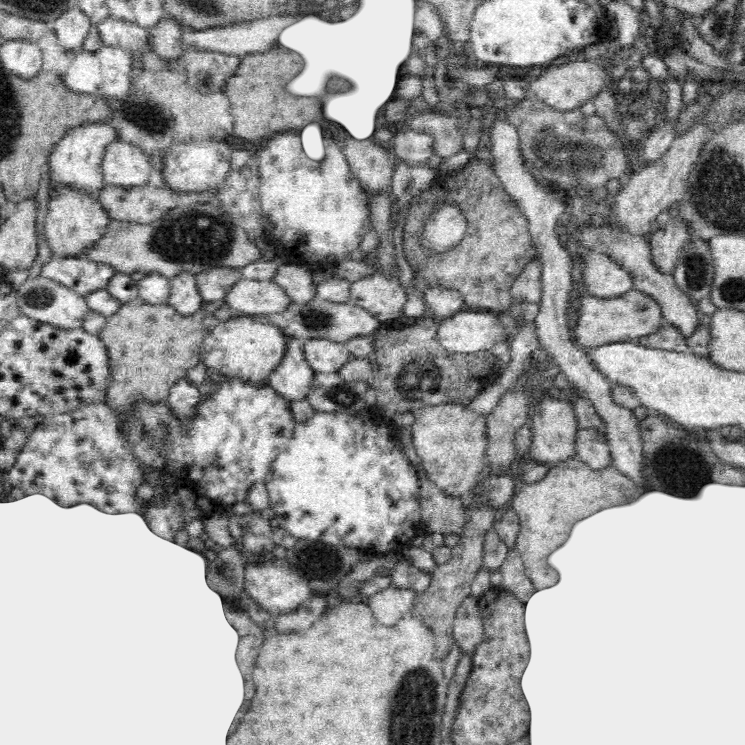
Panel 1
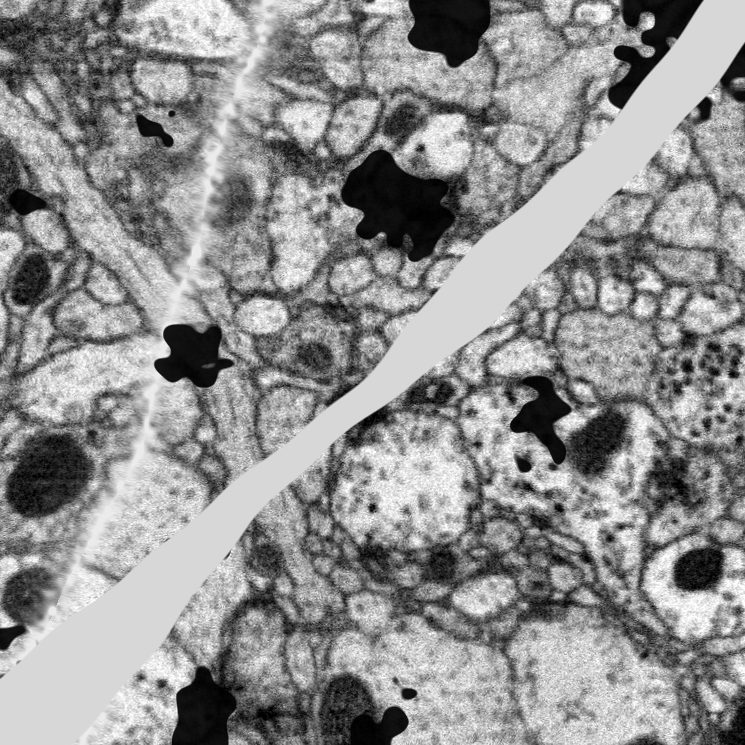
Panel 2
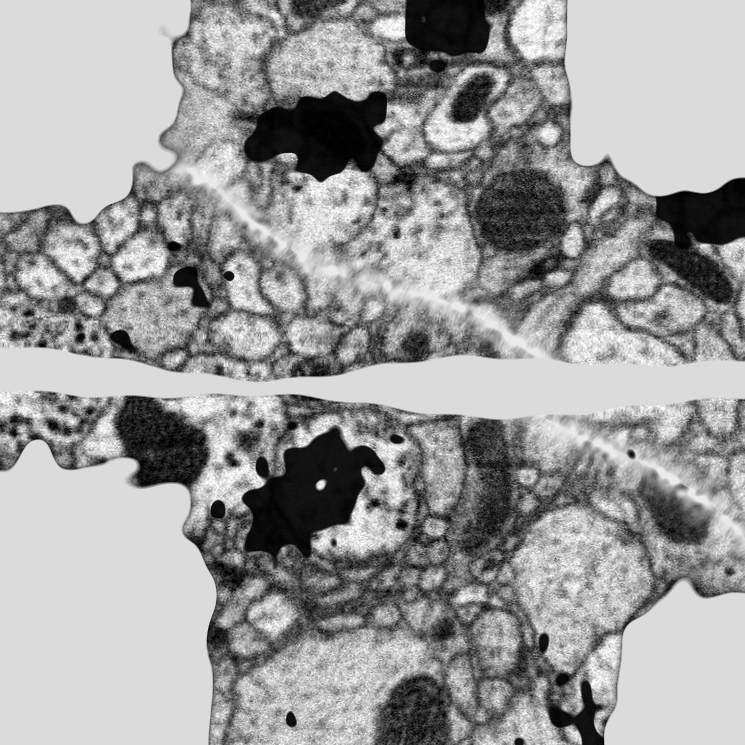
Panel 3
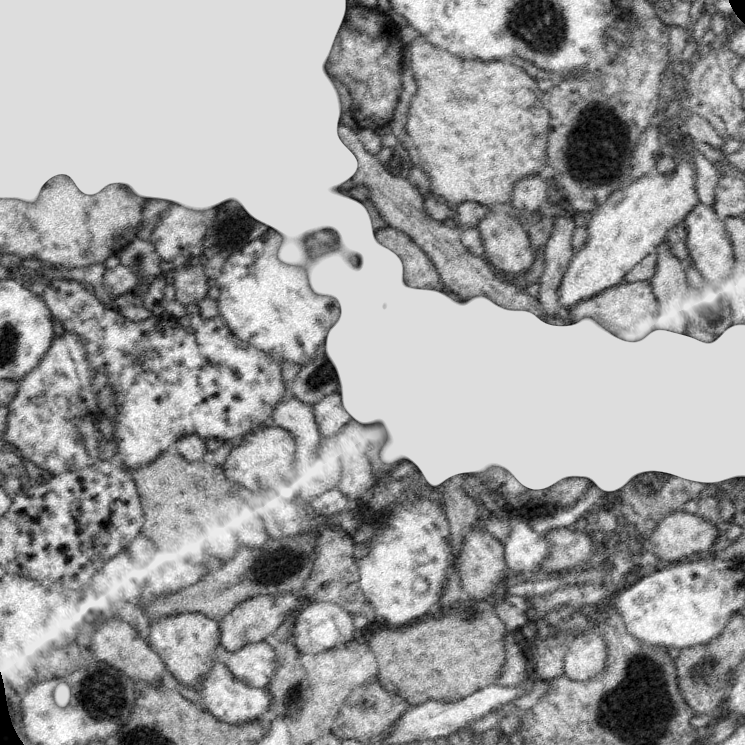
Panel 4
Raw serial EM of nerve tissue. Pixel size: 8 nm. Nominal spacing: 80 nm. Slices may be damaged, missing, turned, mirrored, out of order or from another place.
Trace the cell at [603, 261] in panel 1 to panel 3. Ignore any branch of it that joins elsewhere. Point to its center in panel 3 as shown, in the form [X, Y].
[639, 279]

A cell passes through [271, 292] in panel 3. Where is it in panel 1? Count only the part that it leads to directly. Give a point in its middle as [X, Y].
[251, 296]

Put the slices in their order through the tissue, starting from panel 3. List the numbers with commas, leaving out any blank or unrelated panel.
3, 2, 4, 1

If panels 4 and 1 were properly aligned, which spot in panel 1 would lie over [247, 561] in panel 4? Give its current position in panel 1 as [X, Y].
[166, 260]

